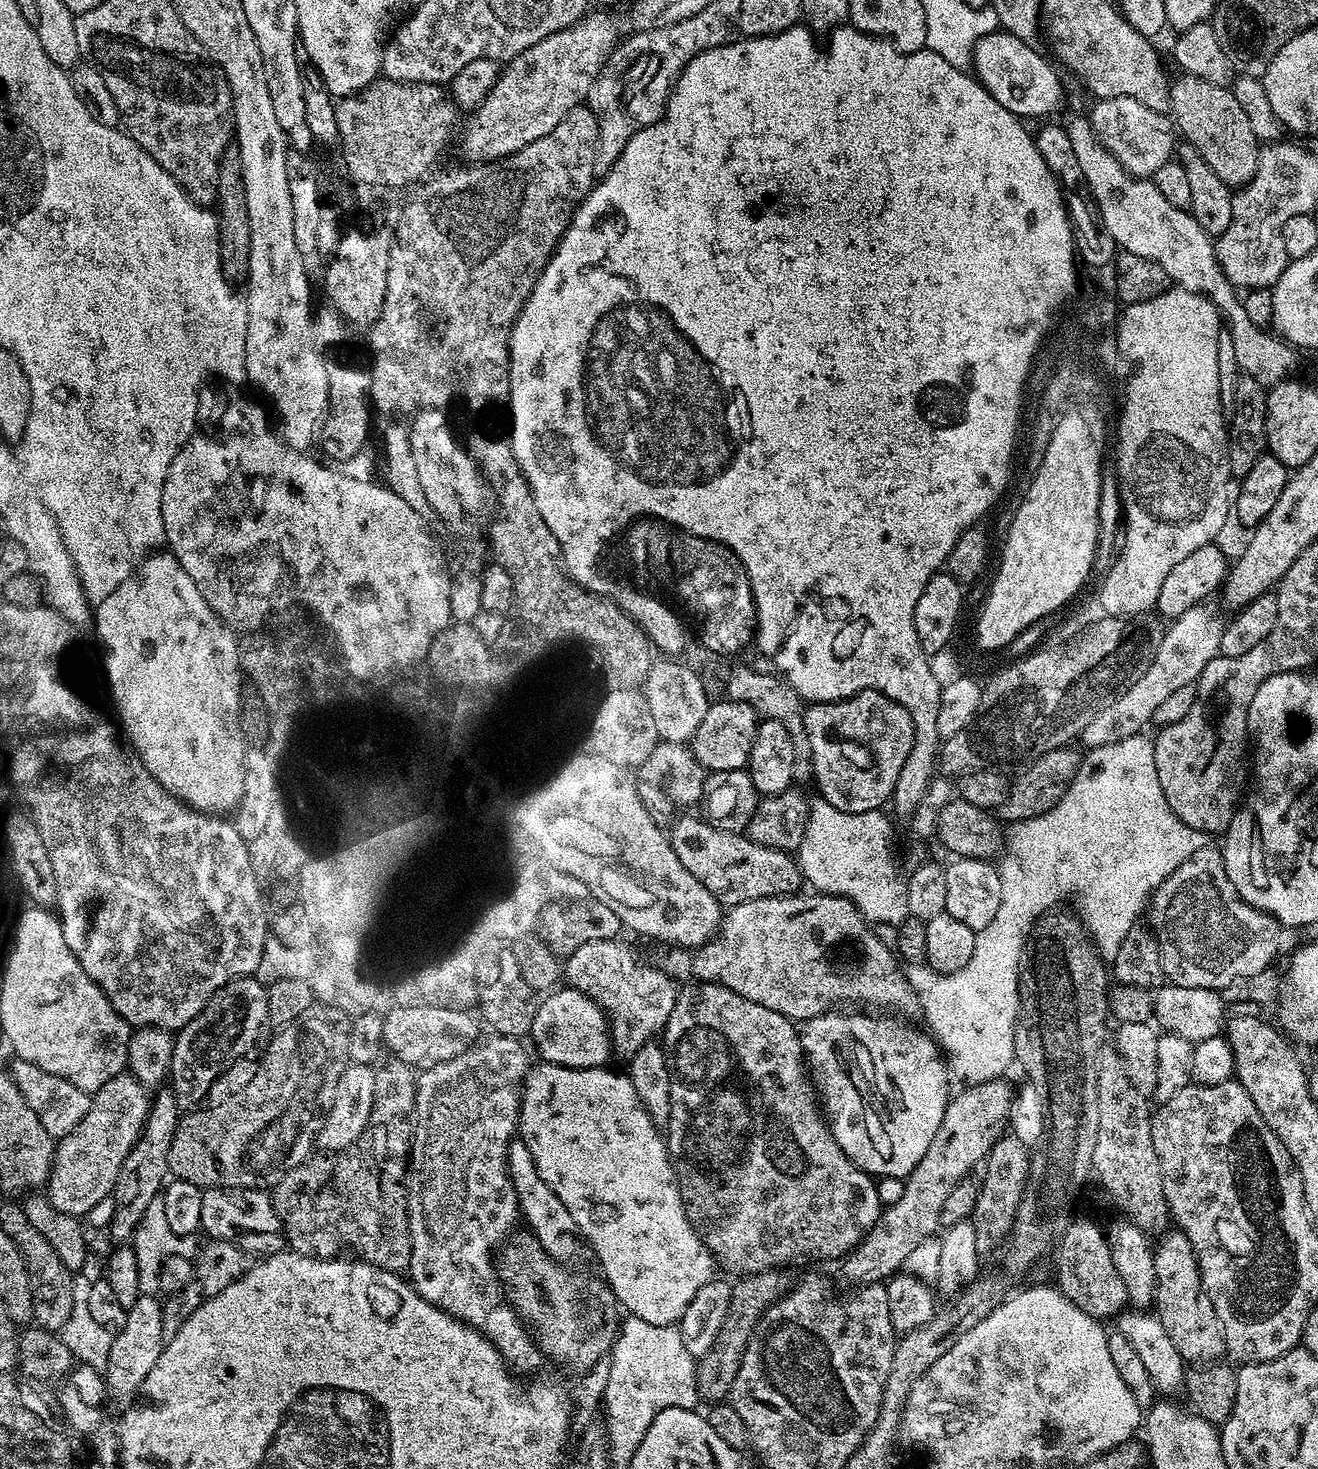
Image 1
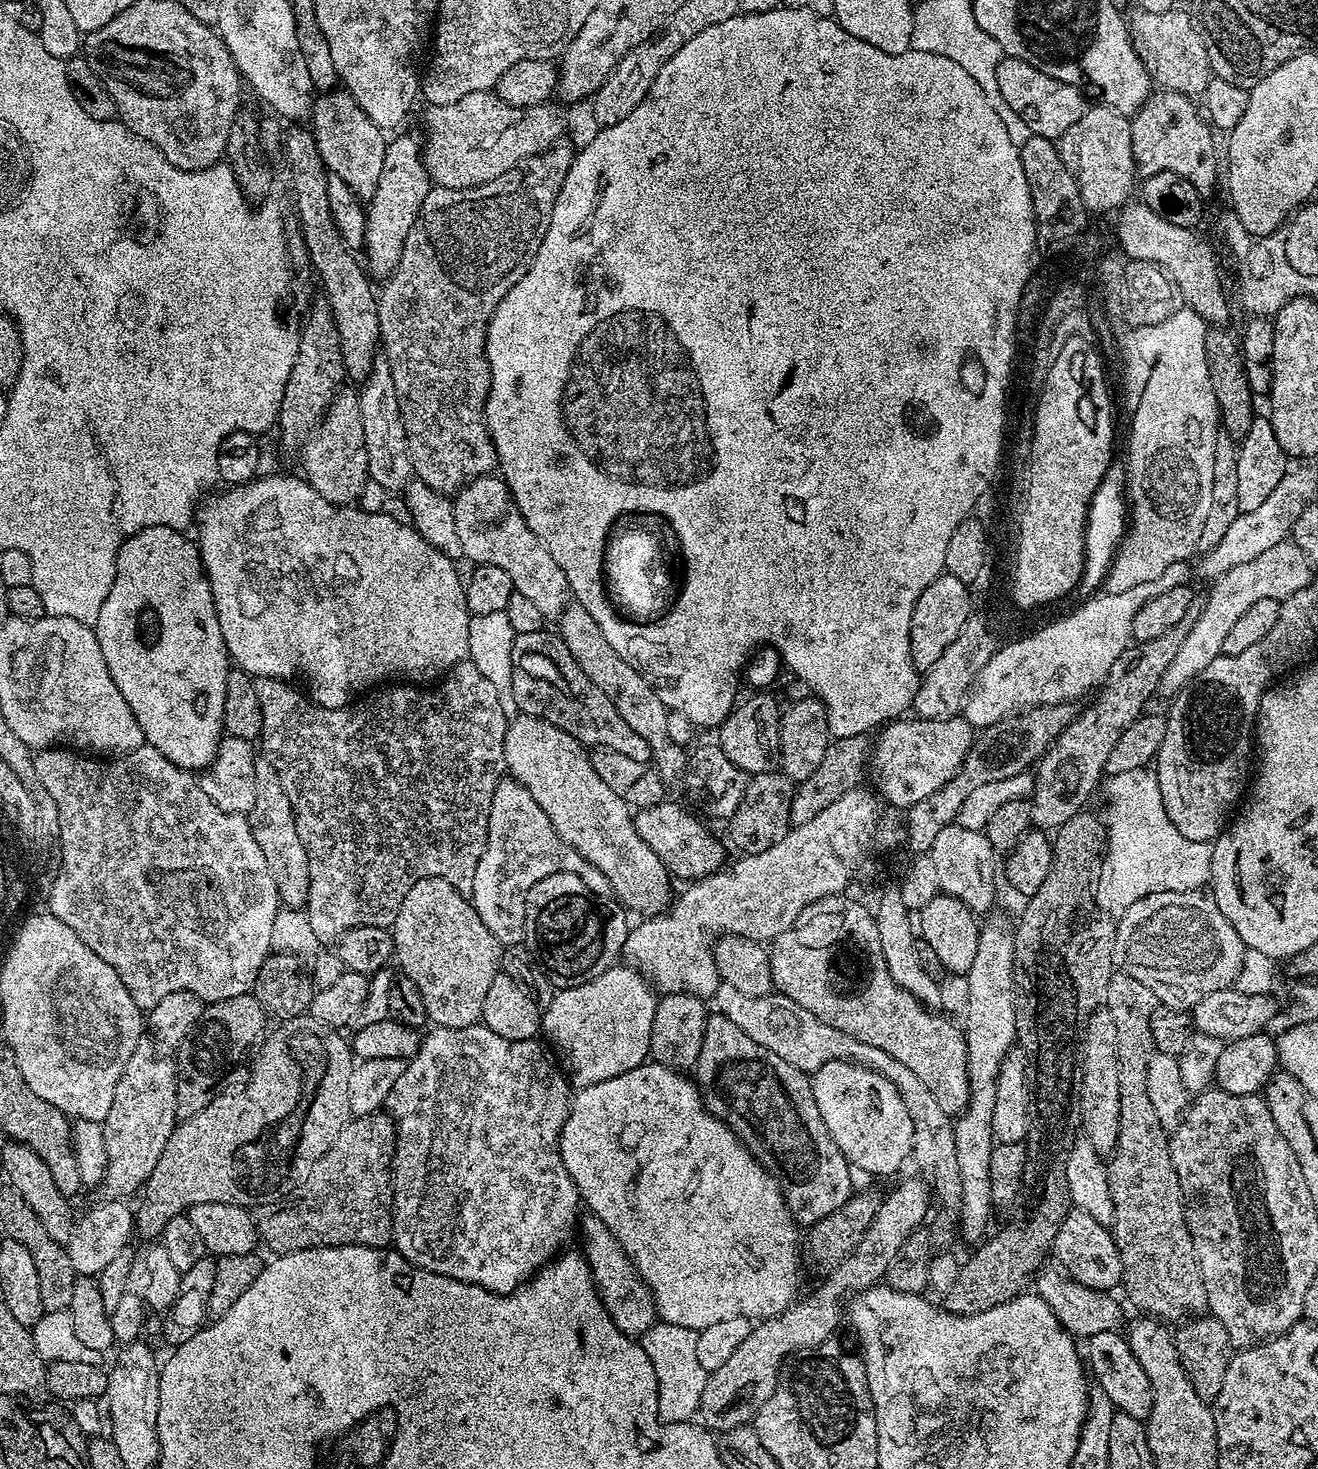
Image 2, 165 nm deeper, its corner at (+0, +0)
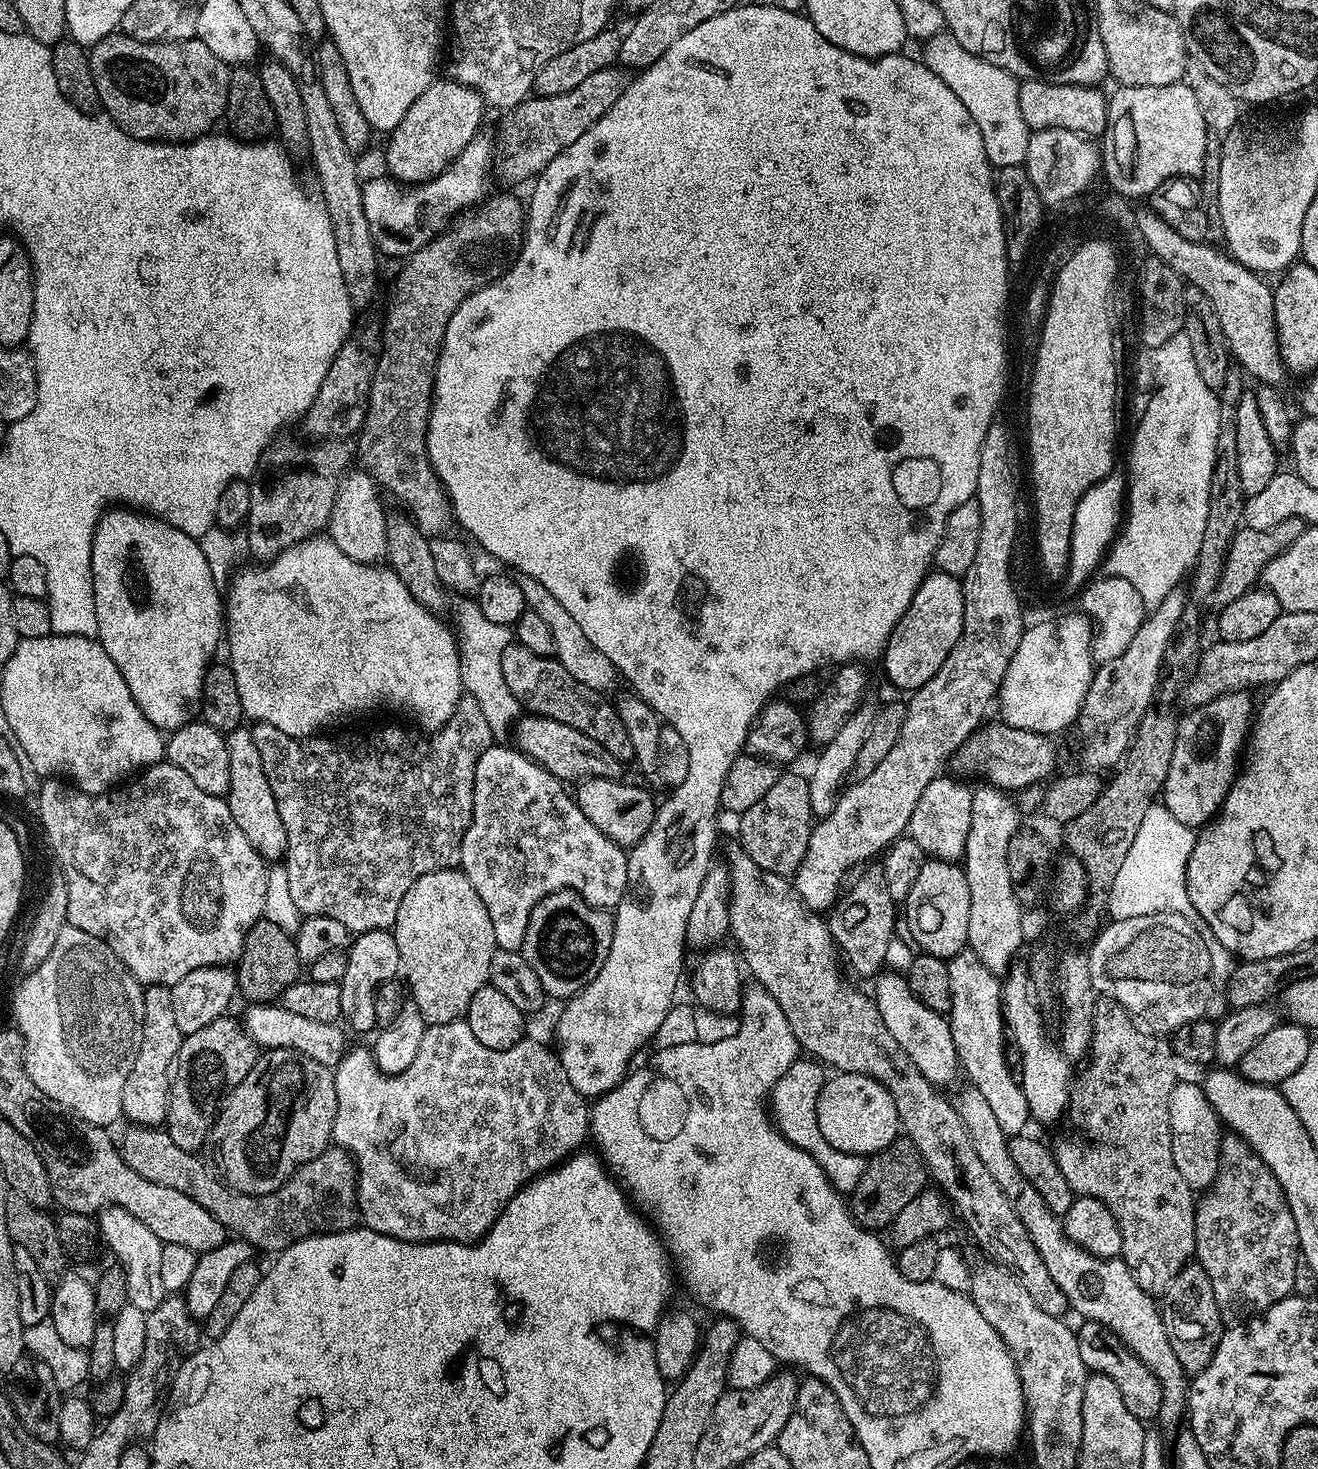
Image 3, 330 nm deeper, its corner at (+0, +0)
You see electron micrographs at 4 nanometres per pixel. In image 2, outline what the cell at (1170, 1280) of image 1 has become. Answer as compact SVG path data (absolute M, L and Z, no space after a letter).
M1113 971L1108 983L1106 1007L1110 1014L1114 1014L1114 1026L1118 1026L1116 1053L1120 1063L1120 1133L1116 1150L1109 1159L1112 1161L1107 1161L1106 1164L1110 1198L1114 1206L1110 1231L1116 1238L1116 1245L1124 1263L1122 1288L1128 1291L1129 1298L1144 1311L1141 1313L1161 1322L1183 1322L1201 1315L1207 1309L1208 1299L1200 1273L1200 1262L1196 1259L1196 1247L1184 1217L1184 1201L1178 1174L1170 1158L1170 1136L1167 1131L1164 1133L1165 1125L1158 1118L1154 1102L1150 1102L1150 1094L1146 1090L1148 1058L1154 1051L1150 1018L1157 1005L1156 995L1154 990L1150 990L1150 986L1142 986L1142 982L1122 971Z

